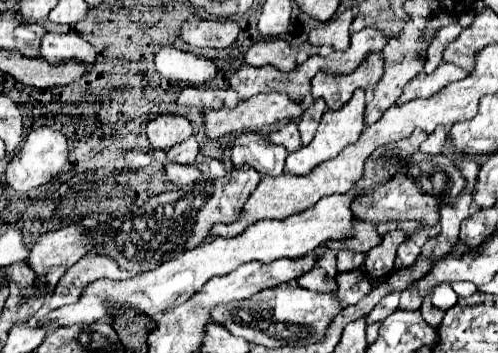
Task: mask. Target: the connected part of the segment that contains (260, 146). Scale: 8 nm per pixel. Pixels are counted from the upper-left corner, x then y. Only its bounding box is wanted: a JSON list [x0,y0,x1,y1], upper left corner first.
[230,132,287,177]

